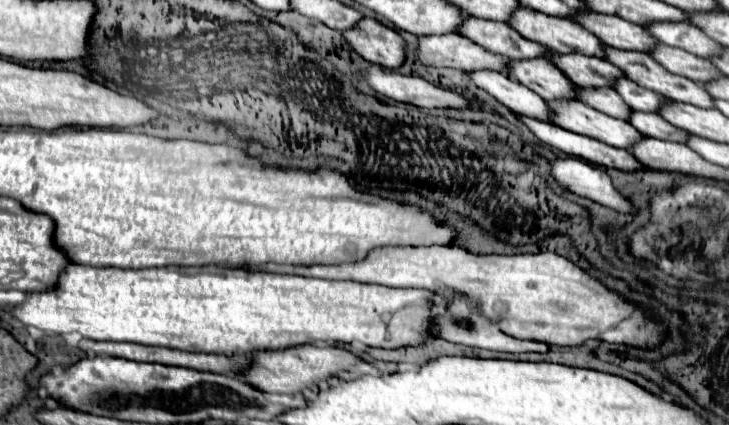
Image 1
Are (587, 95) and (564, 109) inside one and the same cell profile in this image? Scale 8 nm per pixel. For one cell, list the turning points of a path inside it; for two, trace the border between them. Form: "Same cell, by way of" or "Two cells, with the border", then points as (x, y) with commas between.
Two cells, with the border (574, 99), (584, 102), (587, 106), (603, 114), (628, 121)

